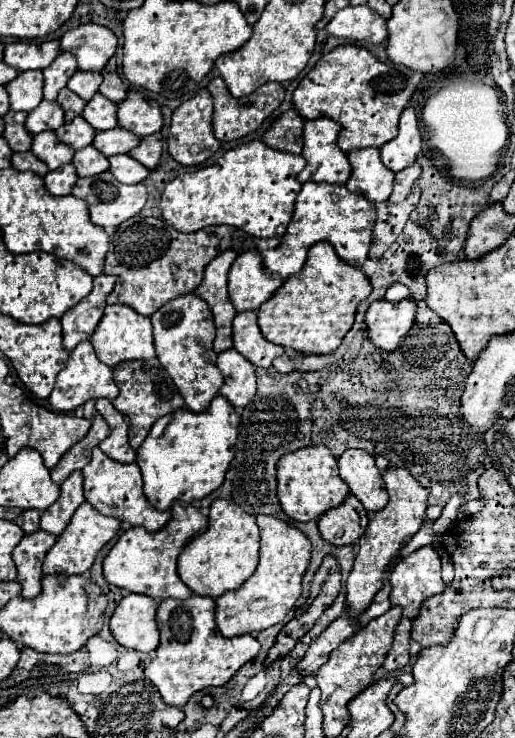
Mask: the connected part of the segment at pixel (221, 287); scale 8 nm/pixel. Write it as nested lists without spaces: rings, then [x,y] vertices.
[[[224,250],[220,256],[216,256],[206,266],[202,284],[194,290],[196,296],[200,296],[214,314],[214,324],[216,324],[214,350],[216,352],[224,352],[232,348],[232,320],[236,316],[236,310],[228,298],[226,280],[228,280],[228,270],[236,260],[236,256],[238,254],[234,250]]]

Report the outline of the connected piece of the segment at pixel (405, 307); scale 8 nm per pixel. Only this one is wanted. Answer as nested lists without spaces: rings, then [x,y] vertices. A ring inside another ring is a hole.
[[[404,298],[400,302],[380,300],[374,302],[366,312],[368,338],[374,346],[392,352],[402,336],[412,328],[416,316],[416,300]]]

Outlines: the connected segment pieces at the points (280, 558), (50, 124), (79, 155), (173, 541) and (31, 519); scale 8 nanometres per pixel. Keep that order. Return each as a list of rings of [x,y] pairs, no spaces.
[[[256,516],[260,526],[260,560],[254,574],[238,588],[216,598],[216,626],[222,636],[256,634],[284,620],[302,592],[302,574],[310,562],[310,540],[304,532],[274,516]]]
[[[42,100],[32,112],[28,112],[28,120],[26,120],[26,128],[32,134],[44,132],[44,130],[56,130],[64,124],[64,112],[56,102],[48,102]]]
[[[86,146],[82,150],[76,150],[74,158],[72,158],[72,164],[78,172],[80,178],[84,176],[96,176],[104,170],[108,170],[108,160],[104,154],[100,154],[94,146]]]
[[[176,502],[172,510],[172,520],[162,530],[146,532],[144,526],[134,526],[116,540],[116,544],[110,548],[108,556],[104,558],[104,578],[118,588],[124,588],[134,594],[144,594],[156,600],[190,598],[192,592],[180,580],[176,572],[176,562],[186,542],[202,534],[206,526],[208,526],[208,518],[198,510],[194,510],[192,504]]]
[[[24,510],[18,518],[16,518],[16,524],[26,532],[36,532],[40,530],[40,512],[38,510]]]

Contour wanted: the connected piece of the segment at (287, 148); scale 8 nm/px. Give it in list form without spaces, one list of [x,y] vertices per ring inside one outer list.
[[[288,110],[272,122],[272,126],[266,130],[262,140],[274,150],[300,154],[302,152],[302,128],[304,128],[304,118],[300,118],[296,110]]]

